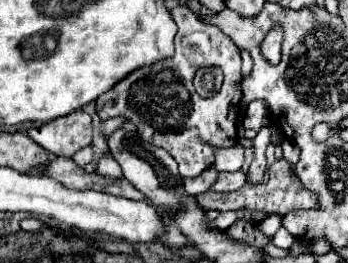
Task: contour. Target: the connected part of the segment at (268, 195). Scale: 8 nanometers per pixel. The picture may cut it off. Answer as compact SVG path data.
M279 159L271 165L269 169L269 181L261 183L261 185L243 185L237 191L231 193L217 193L217 191L209 191L205 195L197 195L197 201L203 209L219 209L219 211L237 211L243 207L249 207L251 211L261 211L261 213L289 213L293 209L311 209L317 207L317 195L309 193L295 177L291 177L289 173L289 163L285 159Z

